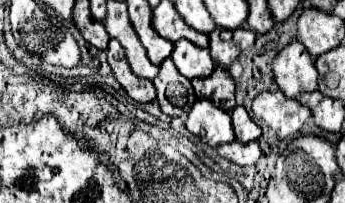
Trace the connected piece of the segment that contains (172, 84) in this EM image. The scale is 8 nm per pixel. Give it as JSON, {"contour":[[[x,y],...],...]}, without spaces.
{"contour":[[[165,59],[161,63],[161,71],[153,79],[153,85],[157,89],[157,99],[159,99],[161,111],[169,117],[185,115],[197,99],[193,93],[191,81],[177,71],[177,67],[171,59]]]}

